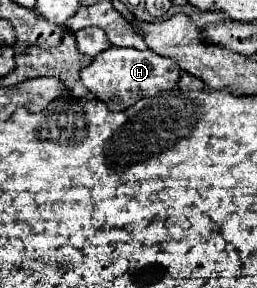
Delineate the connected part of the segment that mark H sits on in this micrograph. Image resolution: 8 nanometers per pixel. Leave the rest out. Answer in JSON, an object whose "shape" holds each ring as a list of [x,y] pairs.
{"shape":[[[109,47],[101,55],[93,57],[91,65],[81,69],[81,83],[101,99],[111,111],[121,111],[143,97],[157,95],[159,91],[173,89],[181,77],[181,69],[175,59],[161,57],[153,51],[139,51],[129,47]]]}

